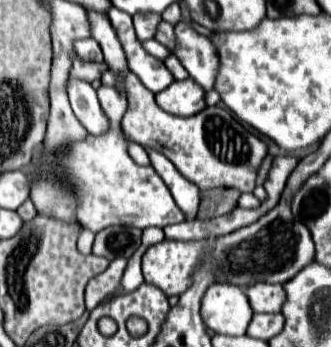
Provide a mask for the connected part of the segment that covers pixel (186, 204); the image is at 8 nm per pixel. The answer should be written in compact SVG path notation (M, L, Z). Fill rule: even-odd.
M143 146L151 158L151 166L155 168L155 172L163 178L163 182L167 184L167 188L171 190L175 202L179 208L183 208L183 212L187 214L187 220L193 220L197 214L197 206L199 206L199 188L195 184L191 184L187 178L181 176L181 172L157 150Z

